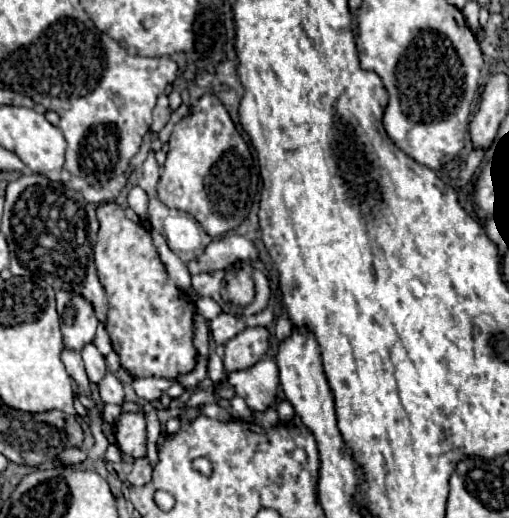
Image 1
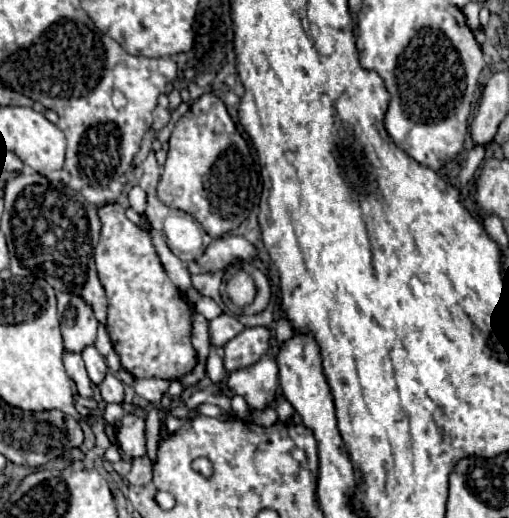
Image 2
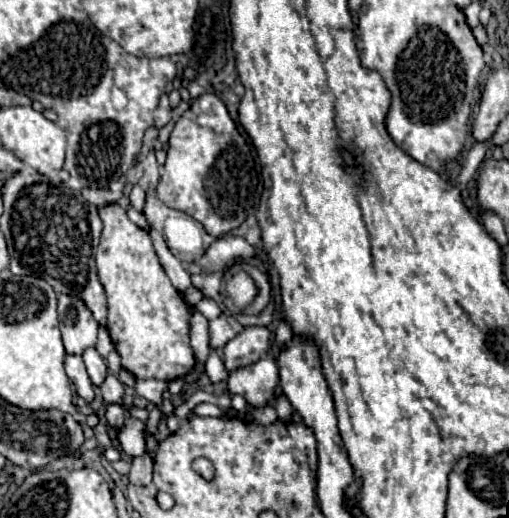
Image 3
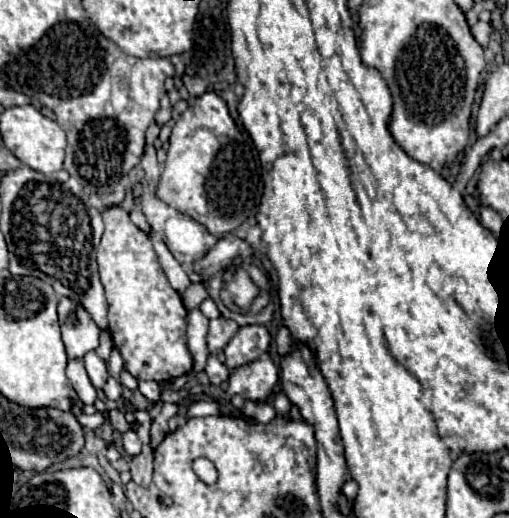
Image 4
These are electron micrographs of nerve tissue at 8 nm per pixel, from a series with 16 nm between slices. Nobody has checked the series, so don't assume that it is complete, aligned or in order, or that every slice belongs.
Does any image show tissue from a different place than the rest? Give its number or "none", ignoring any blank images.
none

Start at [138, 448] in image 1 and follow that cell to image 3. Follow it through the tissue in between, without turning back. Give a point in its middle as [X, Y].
[132, 441]

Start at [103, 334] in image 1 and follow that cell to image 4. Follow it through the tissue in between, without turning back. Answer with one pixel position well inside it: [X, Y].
[106, 347]

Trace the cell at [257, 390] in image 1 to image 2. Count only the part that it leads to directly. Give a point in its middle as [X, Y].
[258, 384]

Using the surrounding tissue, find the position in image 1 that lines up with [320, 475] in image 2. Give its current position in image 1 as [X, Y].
[320, 475]

